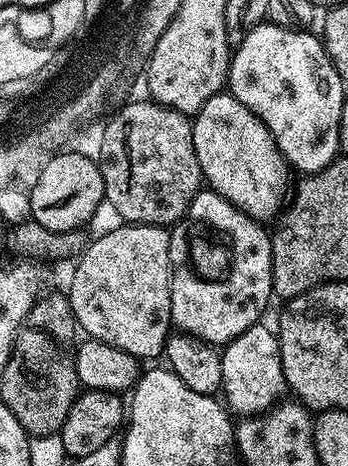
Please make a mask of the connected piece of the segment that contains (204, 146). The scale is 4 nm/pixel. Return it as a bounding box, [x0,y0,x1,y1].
[192,93,291,221]

